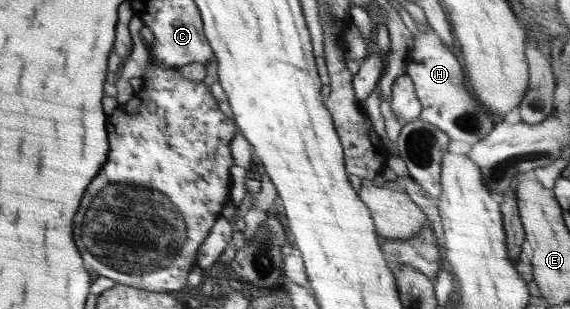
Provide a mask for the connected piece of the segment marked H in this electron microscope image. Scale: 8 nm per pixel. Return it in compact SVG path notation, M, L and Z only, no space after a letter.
M416 24L414 48L410 51L410 63L406 67L415 87L422 111L417 119L428 121L450 136L471 146L486 138L496 124L495 118L482 105L470 97L464 83L465 74L458 62L456 51L450 50L430 24Z

